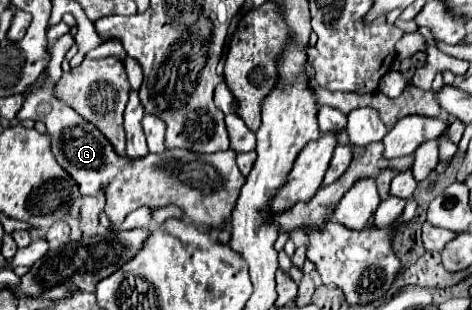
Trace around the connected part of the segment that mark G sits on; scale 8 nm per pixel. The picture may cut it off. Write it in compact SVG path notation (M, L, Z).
M67 33L51 45L51 61L47 67L47 79L43 85L35 87L17 113L17 119L33 119L43 121L47 125L47 133L51 137L51 151L57 163L75 179L81 195L95 195L101 187L107 191L107 215L119 225L125 217L139 209L161 209L167 205L177 205L183 209L185 217L191 219L199 229L211 231L229 223L233 205L239 197L245 177L237 169L235 151L219 151L211 155L191 153L187 149L167 149L165 153L149 153L139 161L131 161L127 157L119 157L111 143L101 135L101 131L79 117L69 105L59 101L53 93L61 73L61 61L65 53L73 45L73 37Z

